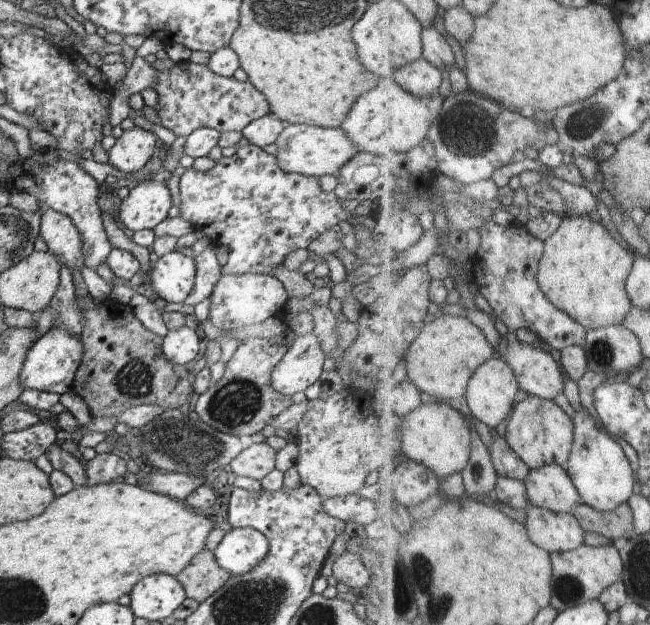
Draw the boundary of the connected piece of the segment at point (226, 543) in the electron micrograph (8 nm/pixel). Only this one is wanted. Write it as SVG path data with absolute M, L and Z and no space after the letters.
M233 526L213 551L218 564L230 574L246 574L264 558L269 544L264 534L250 526Z

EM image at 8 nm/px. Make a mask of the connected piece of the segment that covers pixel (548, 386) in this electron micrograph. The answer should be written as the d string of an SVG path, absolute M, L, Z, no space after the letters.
M508 332L499 356L508 359L519 374L523 390L542 398L558 398L566 390L566 370L548 350L520 342L516 333Z

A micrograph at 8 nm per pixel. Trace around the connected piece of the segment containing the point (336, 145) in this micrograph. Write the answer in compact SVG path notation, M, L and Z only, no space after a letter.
M290 125L275 140L278 146L279 165L289 173L298 173L319 178L325 174L338 174L339 170L360 153L359 148L341 127L315 127L312 125Z

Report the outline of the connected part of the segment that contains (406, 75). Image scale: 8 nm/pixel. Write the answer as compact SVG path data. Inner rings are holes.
M426 57L398 67L393 74L394 80L419 95L440 92L444 77L443 70Z

